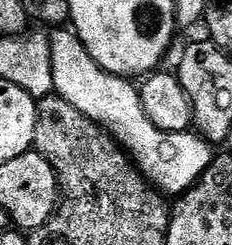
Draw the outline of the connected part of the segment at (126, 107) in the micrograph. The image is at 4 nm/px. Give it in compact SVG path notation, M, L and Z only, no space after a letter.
M75 34L69 40L69 68L54 67L53 90L62 96L75 110L79 110L96 124L100 124L131 157L138 172L149 181L156 191L169 198L180 198L197 179L209 169L215 155L208 140L202 140L196 131L164 132L147 118L143 110L141 93L136 83L126 77L116 76L103 70L87 54L83 42Z

